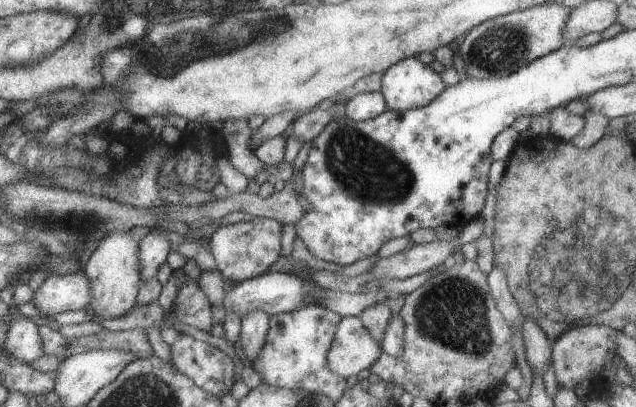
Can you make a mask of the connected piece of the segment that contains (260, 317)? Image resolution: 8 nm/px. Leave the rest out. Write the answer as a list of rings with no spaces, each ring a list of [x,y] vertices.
[[[256,309],[255,312],[246,313],[241,318],[241,343],[242,351],[246,354],[246,359],[250,364],[258,357],[262,351],[260,347],[266,343],[266,335],[269,329],[269,315]]]

